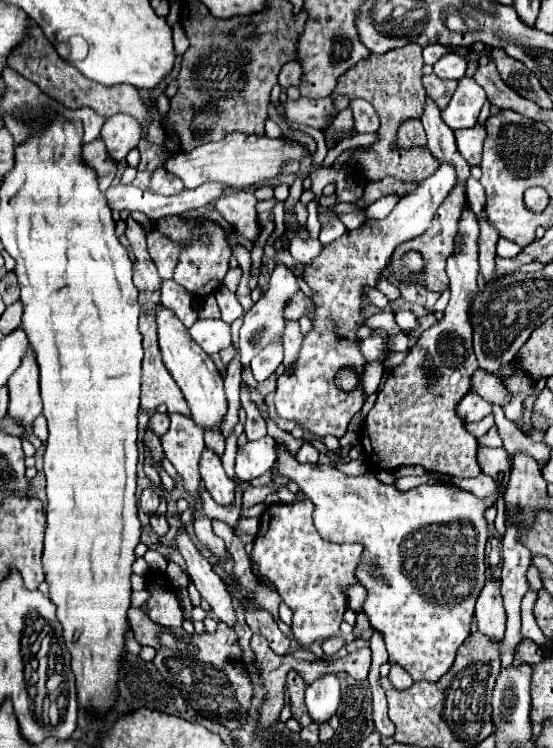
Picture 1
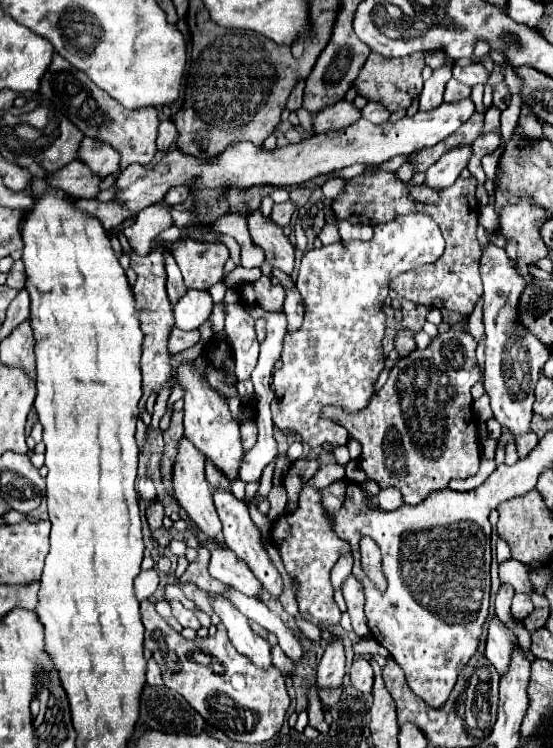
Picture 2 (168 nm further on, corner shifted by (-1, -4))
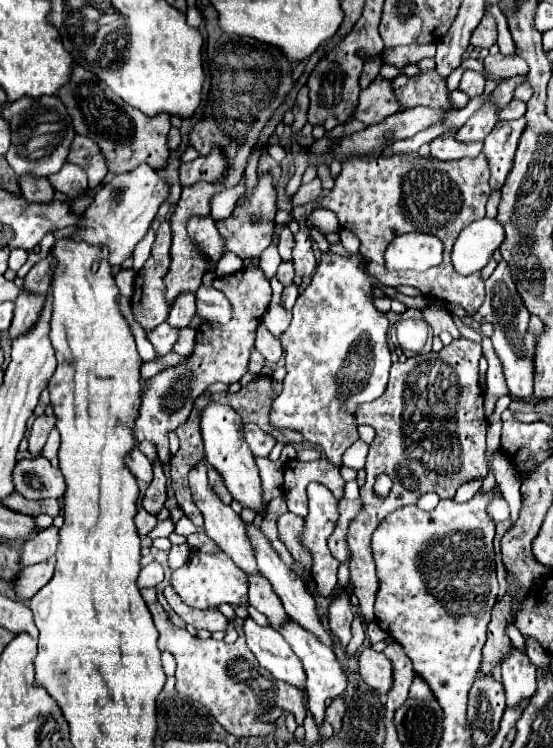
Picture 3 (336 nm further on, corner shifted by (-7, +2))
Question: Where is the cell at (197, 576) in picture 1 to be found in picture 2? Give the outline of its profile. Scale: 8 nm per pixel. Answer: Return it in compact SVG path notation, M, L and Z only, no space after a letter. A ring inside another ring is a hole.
M209 593L209 601L213 605L213 611L221 617L221 623L227 627L227 635L235 649L251 659L251 663L263 671L271 669L271 645L267 639L255 635L249 627L249 621L243 613L235 611L231 603L223 603L223 599L215 599L213 593Z

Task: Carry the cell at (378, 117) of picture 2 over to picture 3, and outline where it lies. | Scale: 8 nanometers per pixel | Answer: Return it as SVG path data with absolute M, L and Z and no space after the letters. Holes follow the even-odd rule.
M437 71L419 73L417 77L407 77L405 73L401 73L393 79L393 91L401 107L449 107L445 79L441 79Z

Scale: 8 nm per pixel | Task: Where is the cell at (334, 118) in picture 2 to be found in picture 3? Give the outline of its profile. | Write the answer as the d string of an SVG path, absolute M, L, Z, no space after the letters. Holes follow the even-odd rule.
M375 79L367 89L359 93L359 101L351 117L363 121L365 125L373 125L397 111L401 111L401 107L395 101L391 81Z

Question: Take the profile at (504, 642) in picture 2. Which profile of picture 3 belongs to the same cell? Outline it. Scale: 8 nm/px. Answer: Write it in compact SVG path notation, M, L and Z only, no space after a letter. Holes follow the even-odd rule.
M511 645L505 661L501 661L501 679L507 695L507 705L517 705L521 699L535 693L535 665L515 645Z

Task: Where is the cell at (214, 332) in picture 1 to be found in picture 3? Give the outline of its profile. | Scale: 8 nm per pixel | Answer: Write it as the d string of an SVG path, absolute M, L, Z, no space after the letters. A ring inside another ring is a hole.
M161 323L157 329L147 333L147 339L153 343L157 355L167 355L173 351L173 345L177 343L181 329L173 329L169 323Z

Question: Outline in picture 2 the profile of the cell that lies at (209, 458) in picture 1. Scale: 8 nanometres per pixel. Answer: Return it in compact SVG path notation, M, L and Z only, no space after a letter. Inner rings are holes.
M213 491L213 499L215 499L215 507L217 507L217 513L219 513L219 519L221 519L221 523L223 523L225 545L227 545L239 559L243 559L243 563L247 563L247 567L255 573L255 577L263 583L263 587L265 587L273 597L279 597L279 595L283 593L283 579L281 579L279 571L275 569L275 565L271 563L271 559L269 559L269 555L267 555L267 551L265 551L261 533L259 533L259 529L255 527L255 523L251 521L247 505L245 505L243 501L237 501L231 491Z

